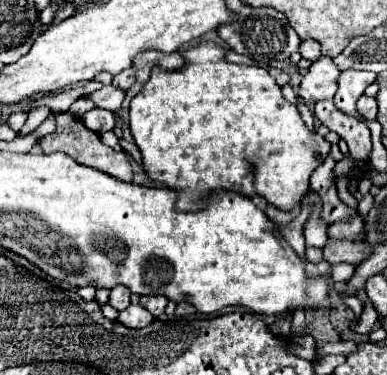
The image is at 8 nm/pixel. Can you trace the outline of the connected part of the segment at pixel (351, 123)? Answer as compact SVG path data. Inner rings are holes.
M319 100L315 104L315 116L321 124L337 132L347 142L349 154L355 158L355 162L365 164L369 160L371 132L359 118L341 112L333 100Z

